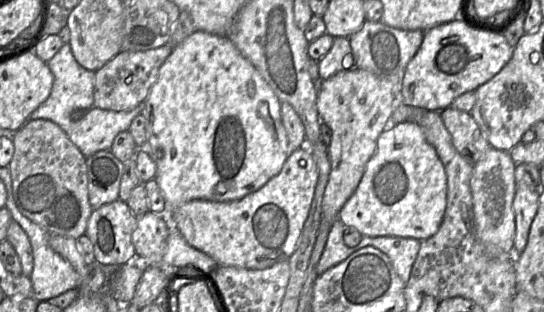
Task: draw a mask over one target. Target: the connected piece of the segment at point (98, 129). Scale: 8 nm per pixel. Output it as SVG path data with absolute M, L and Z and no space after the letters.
M63 44L55 56L47 62L54 80L49 97L28 120L46 119L57 124L80 150L85 158L98 151L110 150L115 137L128 131L133 119L142 113L145 101L130 111L109 111L94 106L95 72L83 68L74 58L69 44Z

